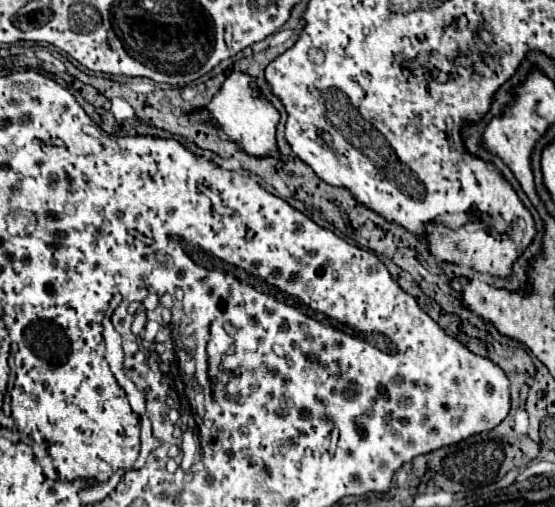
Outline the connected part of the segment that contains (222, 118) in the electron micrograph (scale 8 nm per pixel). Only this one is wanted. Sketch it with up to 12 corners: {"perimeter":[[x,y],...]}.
{"perimeter":[[231,74],[195,112],[247,156],[281,160],[281,114]]}

